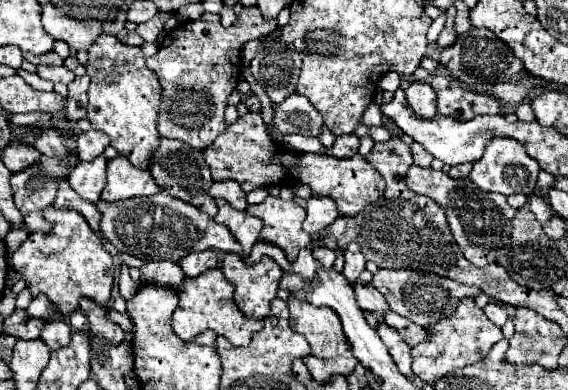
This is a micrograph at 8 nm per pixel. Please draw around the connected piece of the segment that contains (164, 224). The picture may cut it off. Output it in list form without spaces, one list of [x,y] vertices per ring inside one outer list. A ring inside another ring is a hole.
[[[159,190],[153,196],[127,198],[121,202],[105,202],[99,200],[97,208],[101,210],[101,232],[113,242],[113,246],[121,252],[137,256],[145,262],[149,260],[173,260],[179,262],[189,252],[197,250],[223,250],[223,252],[241,252],[241,246],[231,236],[231,232],[217,224],[207,214],[201,214],[195,206],[181,202]]]

